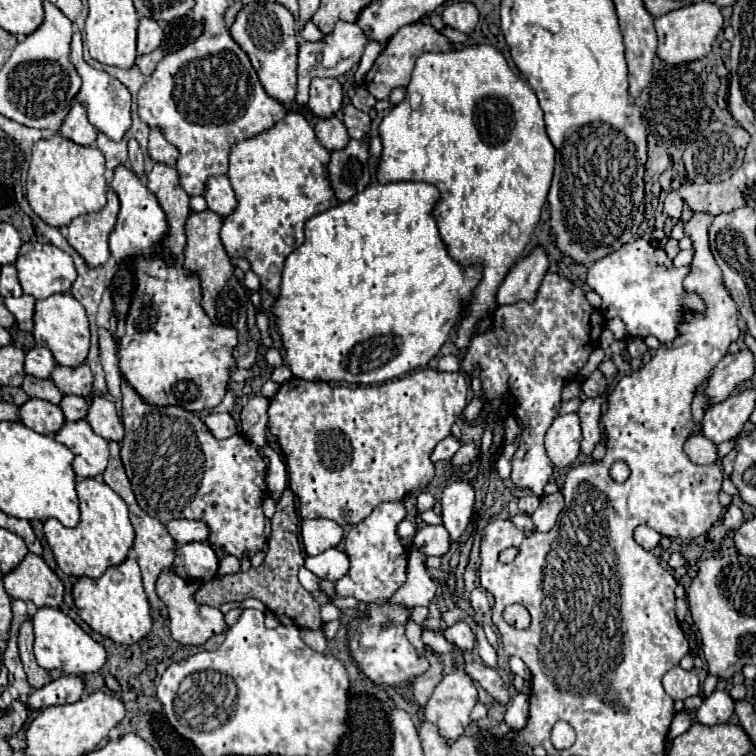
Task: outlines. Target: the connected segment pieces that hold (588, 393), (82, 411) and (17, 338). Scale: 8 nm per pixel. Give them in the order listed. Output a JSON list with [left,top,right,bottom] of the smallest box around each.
[[582,368,606,398],[60,396,88,422],[10,326,36,352]]

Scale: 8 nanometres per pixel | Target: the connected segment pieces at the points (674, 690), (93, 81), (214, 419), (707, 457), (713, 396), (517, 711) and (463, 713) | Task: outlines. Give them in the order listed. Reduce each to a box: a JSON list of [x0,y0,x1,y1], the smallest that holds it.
[[662,666,700,699],[72,30,132,142],[204,414,236,438],[686,436,720,464],[706,348,754,404],[512,694,528,732],[424,668,476,740]]

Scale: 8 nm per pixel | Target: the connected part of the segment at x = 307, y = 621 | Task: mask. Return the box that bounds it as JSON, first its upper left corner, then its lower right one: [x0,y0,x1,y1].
[194,488,322,630]

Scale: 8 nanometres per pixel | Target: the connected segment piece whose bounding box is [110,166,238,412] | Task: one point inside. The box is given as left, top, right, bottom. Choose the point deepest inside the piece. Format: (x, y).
(171, 353)

